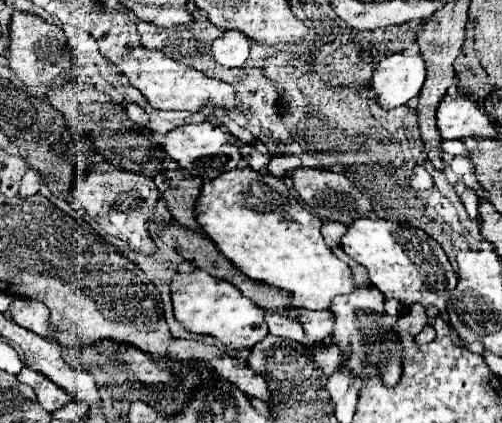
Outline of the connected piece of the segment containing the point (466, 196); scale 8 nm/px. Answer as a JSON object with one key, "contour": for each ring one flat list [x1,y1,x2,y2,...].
{"contour":[[465,189,463,191,461,203,465,205,465,211,467,211,467,215,469,215,471,221,475,221,479,217,479,213,477,213,477,201,479,201,479,197,477,197,477,193,473,189]]}

